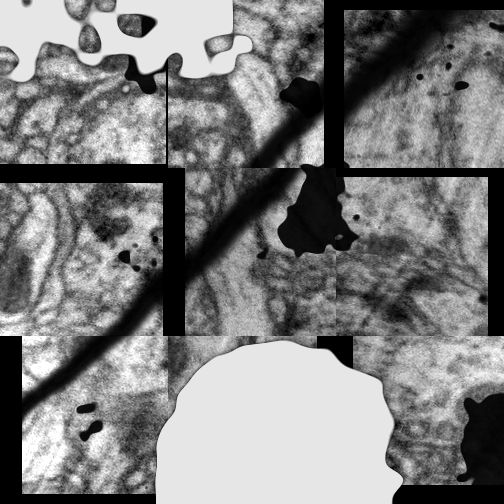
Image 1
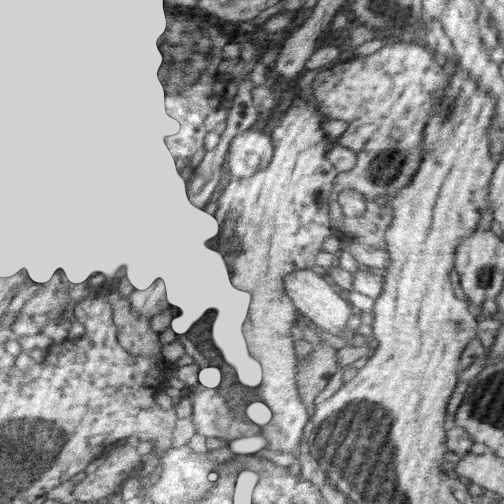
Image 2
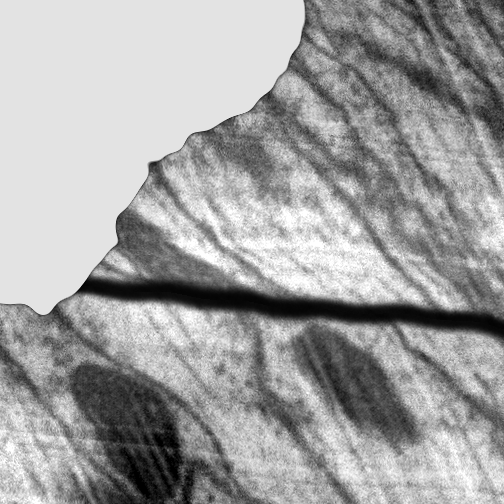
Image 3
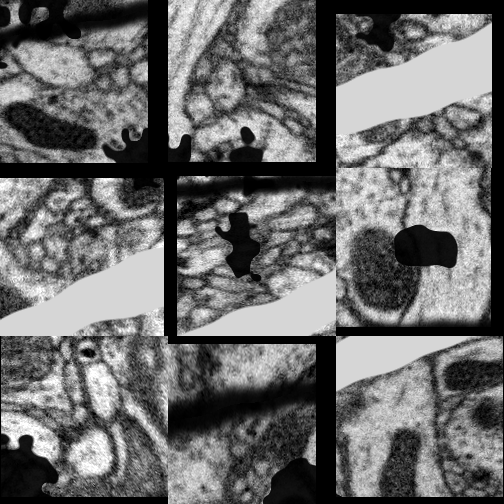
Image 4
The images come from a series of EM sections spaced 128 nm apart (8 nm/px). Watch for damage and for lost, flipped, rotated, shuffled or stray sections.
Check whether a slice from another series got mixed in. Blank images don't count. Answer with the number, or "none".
3

